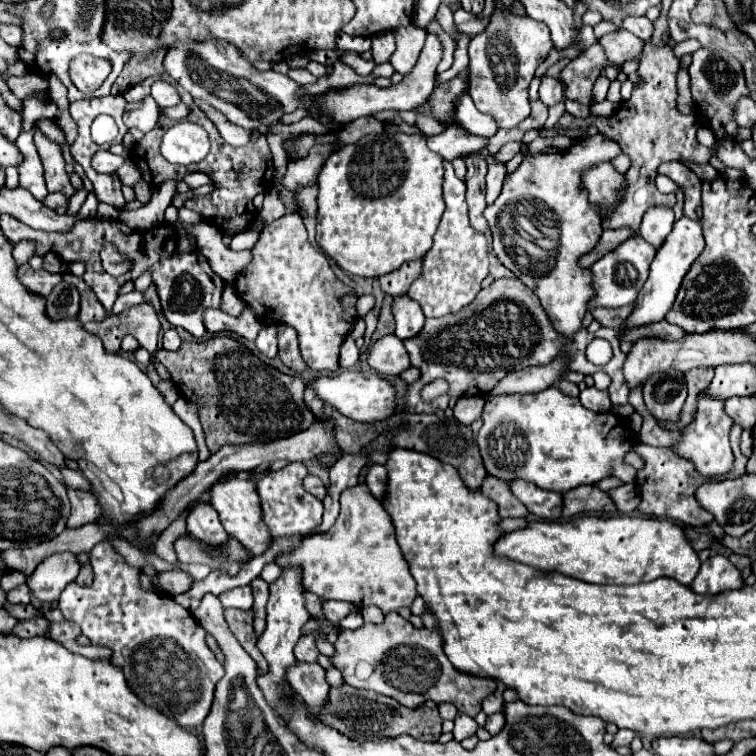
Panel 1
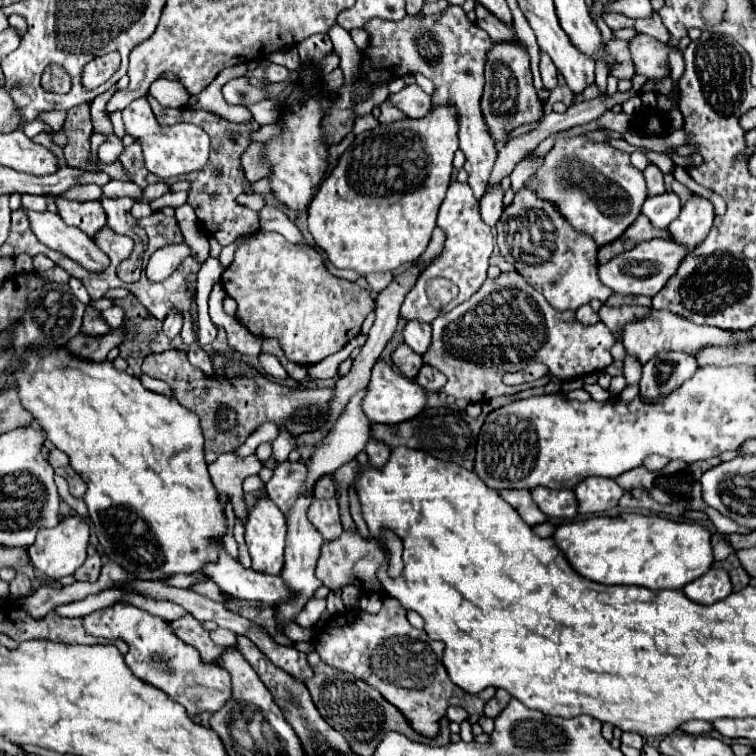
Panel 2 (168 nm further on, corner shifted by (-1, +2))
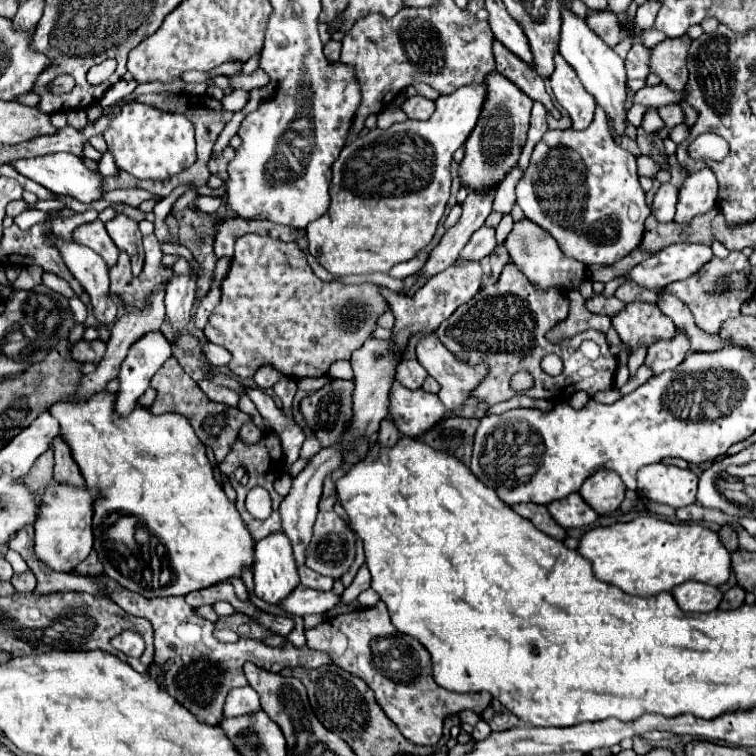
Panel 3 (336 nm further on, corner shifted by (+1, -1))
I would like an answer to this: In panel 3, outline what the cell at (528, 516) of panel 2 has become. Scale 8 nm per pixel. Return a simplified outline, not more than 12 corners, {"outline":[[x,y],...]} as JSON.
{"outline":[[518,503],[512,509],[542,533],[564,539],[564,529],[544,505]]}

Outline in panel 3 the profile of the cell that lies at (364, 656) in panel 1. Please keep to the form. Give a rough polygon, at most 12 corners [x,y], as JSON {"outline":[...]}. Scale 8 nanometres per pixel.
{"outline":[[382,601],[308,629],[310,649],[362,677],[416,745],[444,717],[480,715],[484,691],[432,677],[428,649],[394,629]]}

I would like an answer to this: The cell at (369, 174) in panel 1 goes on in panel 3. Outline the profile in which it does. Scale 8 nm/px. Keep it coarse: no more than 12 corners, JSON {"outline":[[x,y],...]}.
{"outline":[[486,85],[372,129],[306,227],[334,277],[428,247]]}

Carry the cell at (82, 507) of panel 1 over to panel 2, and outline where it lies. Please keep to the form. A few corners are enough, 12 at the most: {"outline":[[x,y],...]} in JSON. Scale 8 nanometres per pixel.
{"outline":[[70,466],[54,472],[68,482],[72,496],[82,498],[86,484]]}

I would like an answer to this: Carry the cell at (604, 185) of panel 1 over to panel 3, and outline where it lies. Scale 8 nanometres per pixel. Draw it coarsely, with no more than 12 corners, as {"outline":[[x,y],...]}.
{"outline":[[598,104],[544,133],[516,187],[568,257],[610,265],[650,215]]}

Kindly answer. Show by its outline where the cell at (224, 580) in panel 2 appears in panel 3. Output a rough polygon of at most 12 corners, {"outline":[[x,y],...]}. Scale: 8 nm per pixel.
{"outline":[[298,585],[278,607],[290,615],[326,613],[338,605],[332,591]]}

